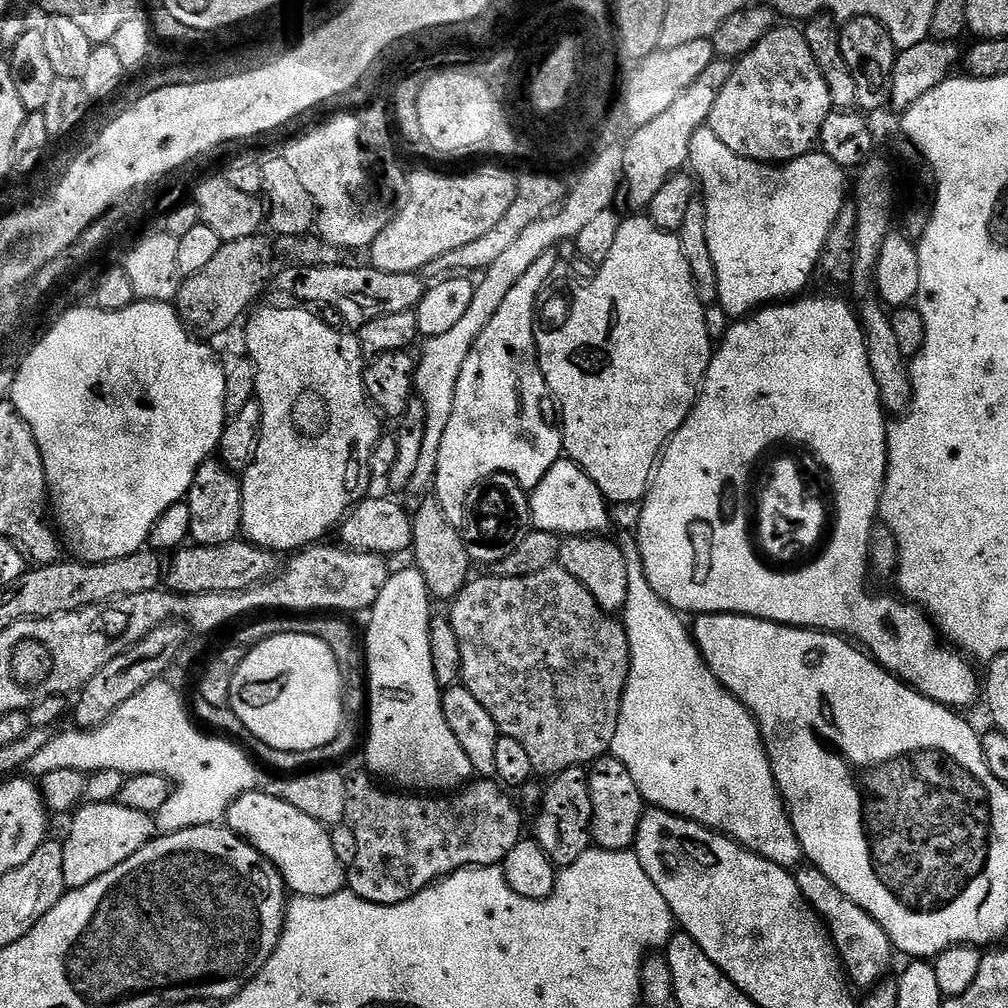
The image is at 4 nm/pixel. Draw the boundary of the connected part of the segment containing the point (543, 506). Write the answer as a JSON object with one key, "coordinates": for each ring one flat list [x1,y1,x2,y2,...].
{"coordinates":[[561,458,556,461,554,466,550,466,550,470,542,478,542,482,538,482,538,486,531,489,530,503,532,505,532,522,539,531,554,532,564,538,569,536,595,536,609,531,607,529,608,511,610,511,608,501,604,499,604,495,600,493,598,486,594,486,590,477,573,460]]}

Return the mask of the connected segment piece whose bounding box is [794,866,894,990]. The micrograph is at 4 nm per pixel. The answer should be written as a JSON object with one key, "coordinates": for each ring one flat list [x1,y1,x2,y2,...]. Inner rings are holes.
{"coordinates":[[800,866,794,872,798,882,798,890,806,898,806,902,814,911,817,917,824,921,824,927,828,930,828,935,832,938,832,943,836,946,836,952,840,955,840,963,844,965,844,971,851,983,857,989,865,988,871,990,881,983,889,974,888,967,892,964,894,949,886,930,858,906,858,902,850,902,822,870,811,866]]}

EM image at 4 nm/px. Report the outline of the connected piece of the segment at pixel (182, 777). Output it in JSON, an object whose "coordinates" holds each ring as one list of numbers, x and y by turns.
{"coordinates":[[163,679,156,680,134,694,134,698,122,702,122,706,118,706,118,710,114,710,112,717,100,727,57,731,48,745,29,761,27,771,32,771,31,775,36,778,56,770,85,774,104,770,118,770,125,774,153,772,166,777,174,785,172,797,154,816,155,827,161,833,219,825,227,817,228,807,237,796,257,787,257,765,231,740,216,734,203,736,189,709,188,712,184,709,180,697,181,693]]}

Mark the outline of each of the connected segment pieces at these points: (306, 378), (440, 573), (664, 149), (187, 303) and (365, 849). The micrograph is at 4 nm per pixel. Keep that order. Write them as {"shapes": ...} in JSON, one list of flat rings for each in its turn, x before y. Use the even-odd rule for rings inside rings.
{"shapes":[[[304,306,295,307,262,309,249,322,248,333,244,336,245,342,248,343,249,353,247,352,247,355,256,366,255,399,260,406,260,441,258,442,258,450,254,454,253,464,242,473,242,483,240,485,240,489,242,490,242,522,240,526,248,543,257,544,259,548,265,549,273,554,281,554,280,552,292,554,297,550,303,550,315,545,327,537,324,535,332,527,333,531,343,521,353,505,365,495,364,487,367,486,370,476,368,471,370,454,382,435,382,429,380,429,381,417,374,411,373,405,368,398,368,391,364,389,366,357,360,348,359,339,351,331,343,330,344,332,339,332,338,329,331,328,326,321,319,320,312,313,315,311,309,310]],[[434,498,422,501,420,509,415,509,412,522,412,547,410,552,411,555,416,555,414,566,422,574,422,578,426,578,426,586,437,601,445,600,445,602,451,602,455,600,459,592,468,585,470,579,468,571,474,568,474,562,468,557,463,531,457,525,449,522,442,510,442,506]],[[717,58,702,70,702,78,694,82,654,122,646,126,635,129,624,147,624,171,622,173,622,184,628,187,628,200,633,204,633,209,644,210,649,207,651,199,654,198,658,190,662,189,664,183,672,176,679,173,688,164,690,154,690,142,694,134,708,123,710,110,714,110,714,102,726,86,726,82,732,77,733,61,728,58]],[[264,234,229,240,221,243,220,252,206,270,187,277,181,283,174,307,189,332,200,338,220,336,239,322,240,315,263,294,273,276,272,244]],[[363,775,351,777,346,786,346,823,353,828,358,840,358,856,347,869,346,884,354,895,366,902,382,906,401,904,459,868,503,865,506,854,510,854,525,835,521,805,516,805,508,793,511,791,505,790,495,779,473,779,451,794,405,794,381,786,371,775]]]}

